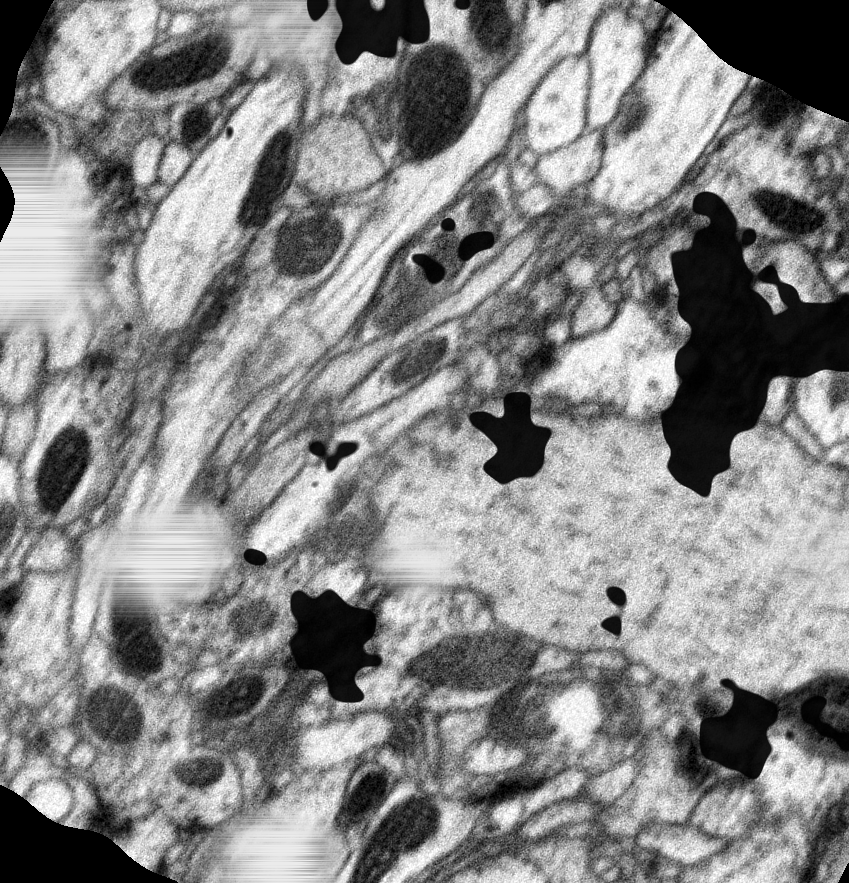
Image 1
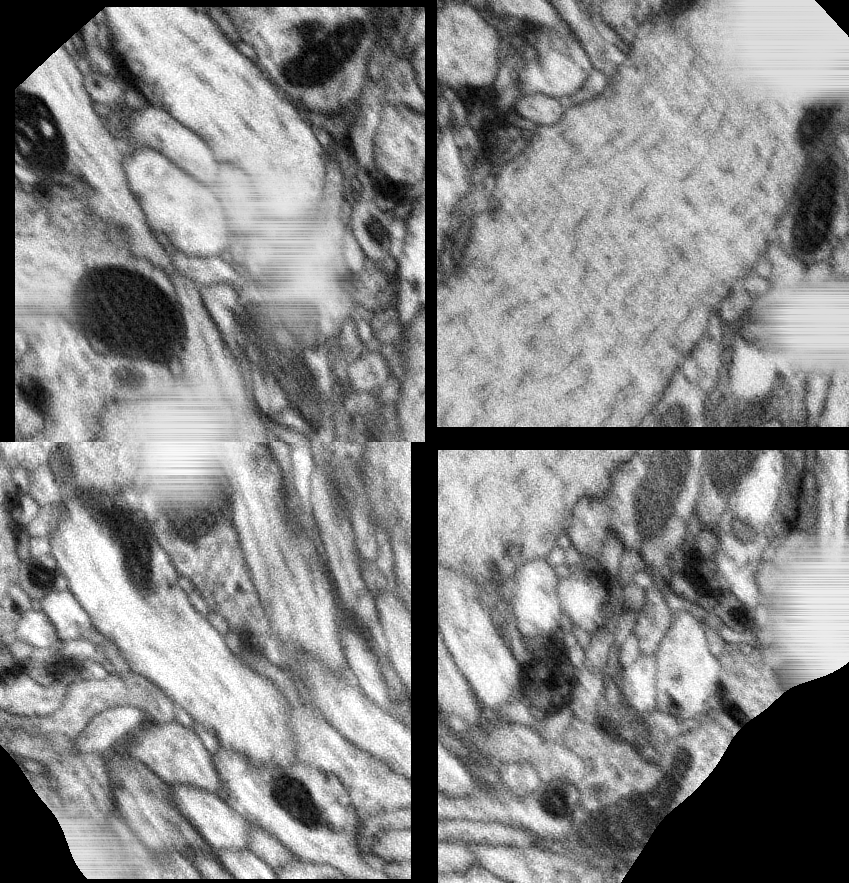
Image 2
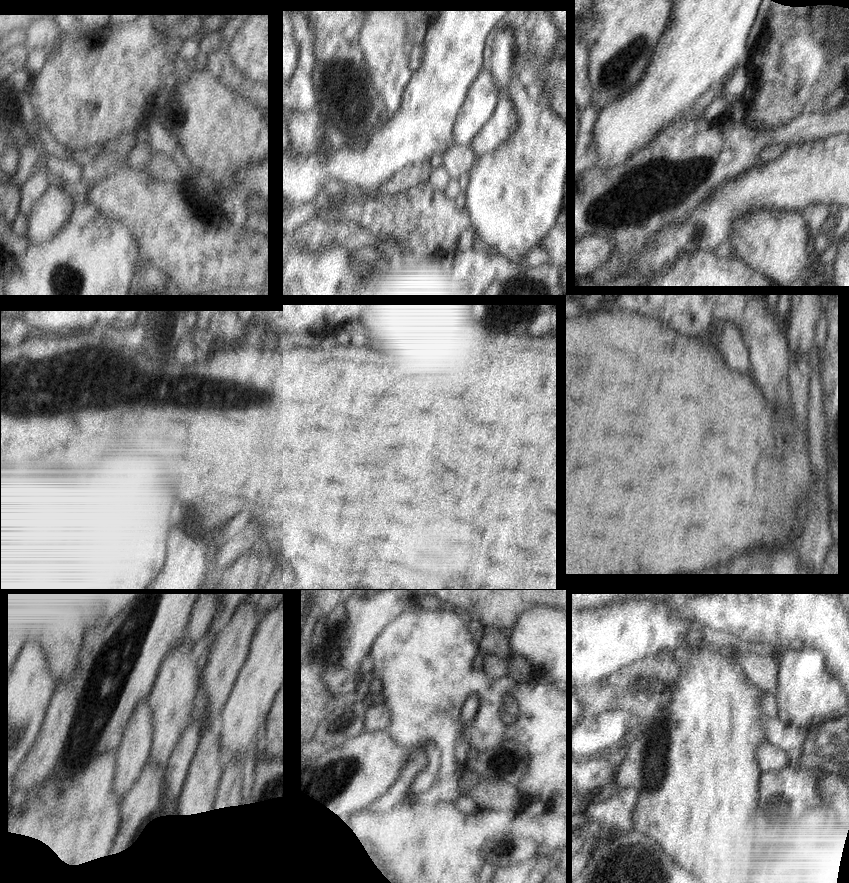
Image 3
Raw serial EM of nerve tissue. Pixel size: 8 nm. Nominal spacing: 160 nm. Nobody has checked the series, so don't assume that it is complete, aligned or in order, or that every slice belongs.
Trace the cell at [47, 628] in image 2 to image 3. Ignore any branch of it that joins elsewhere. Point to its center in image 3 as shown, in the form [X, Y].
[53, 208]

